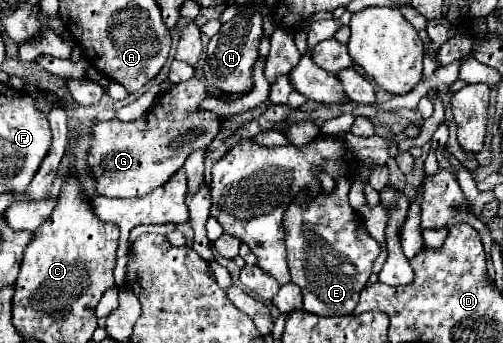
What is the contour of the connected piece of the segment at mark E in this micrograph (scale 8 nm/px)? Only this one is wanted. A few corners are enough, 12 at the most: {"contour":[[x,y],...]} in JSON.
{"contour":[[352,178],[284,212],[304,312],[348,316],[380,244]]}

